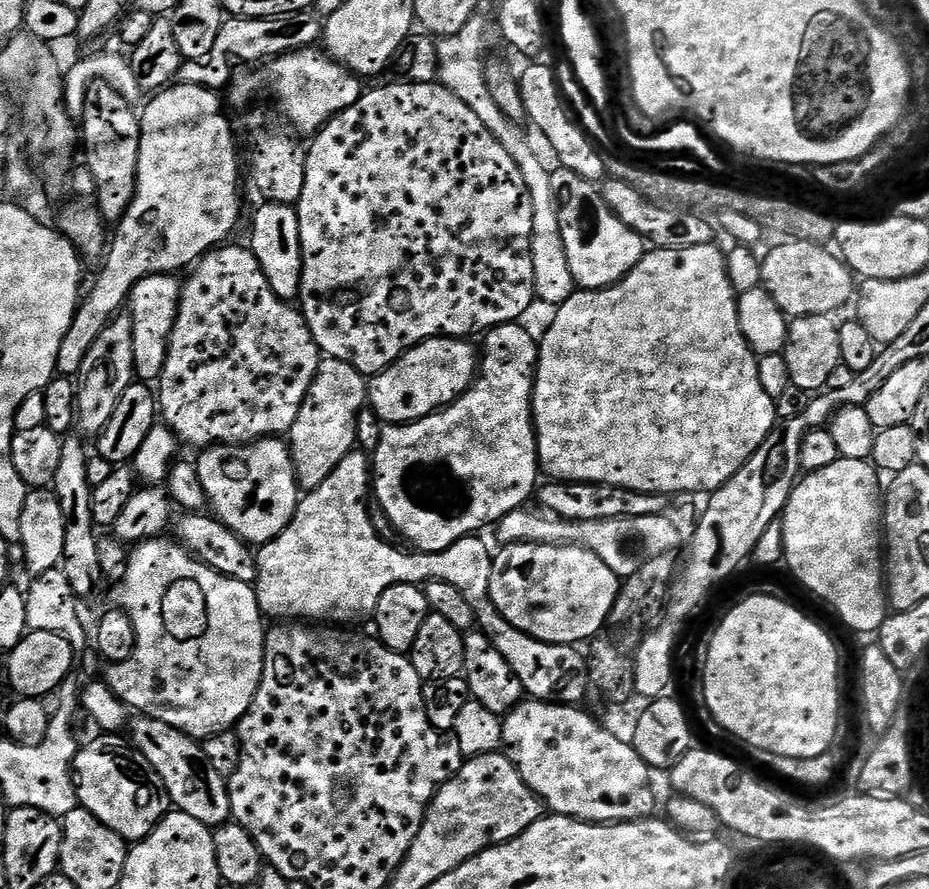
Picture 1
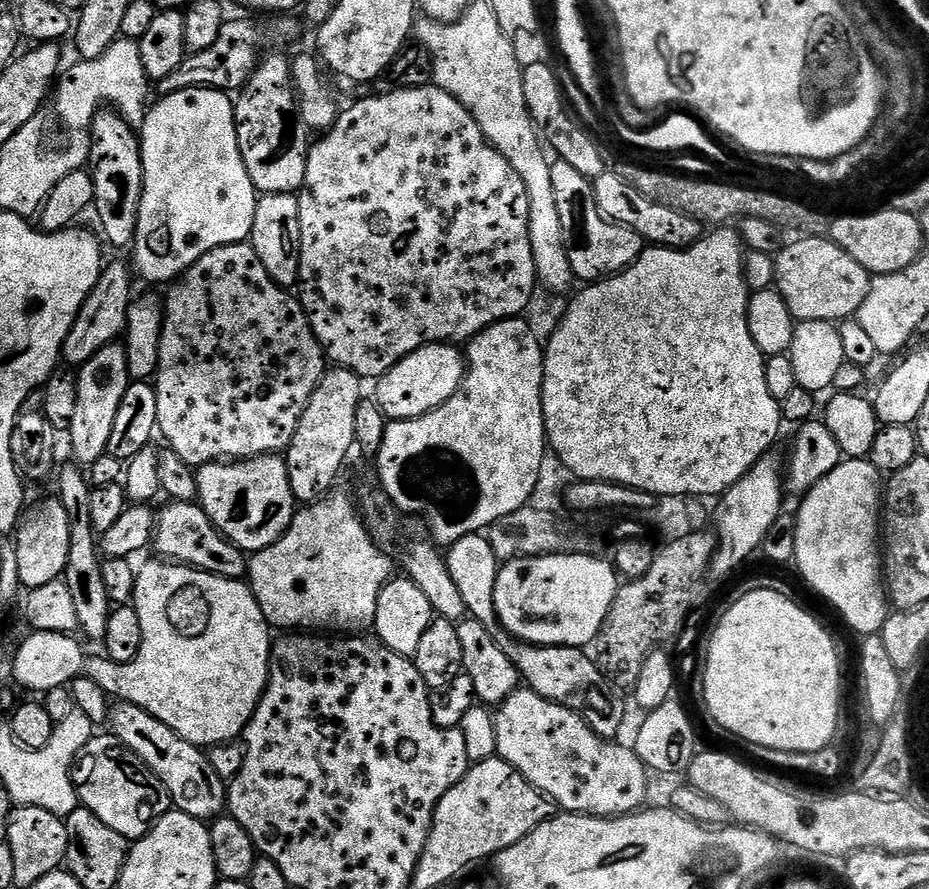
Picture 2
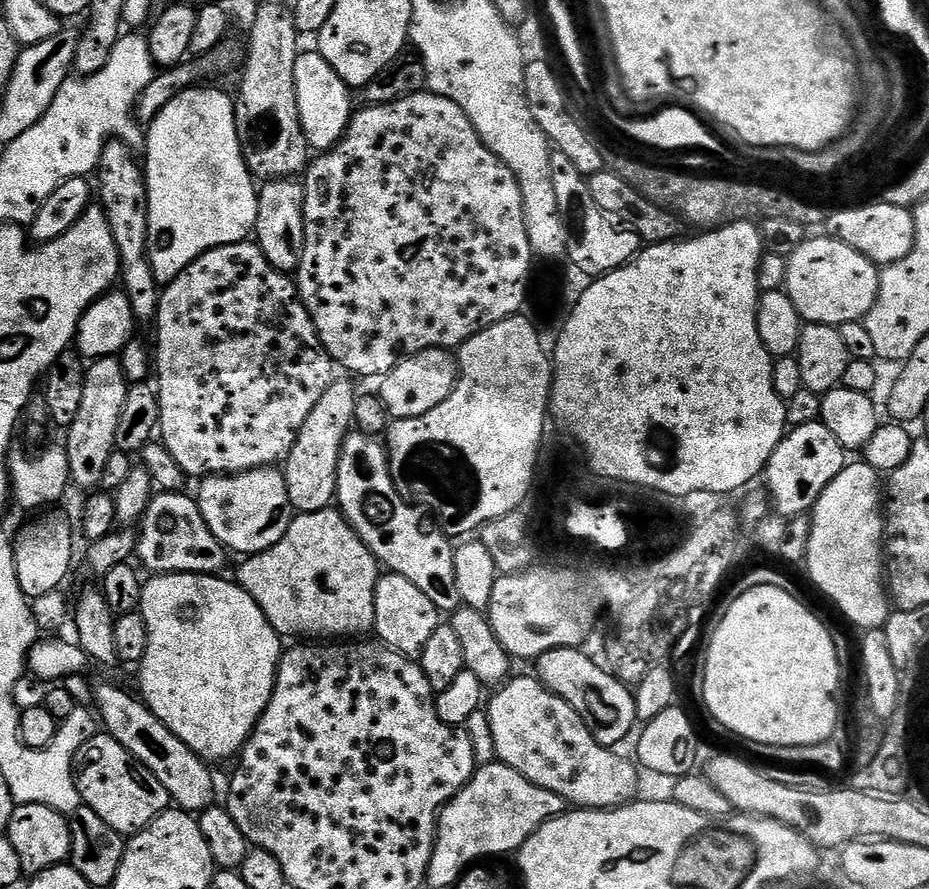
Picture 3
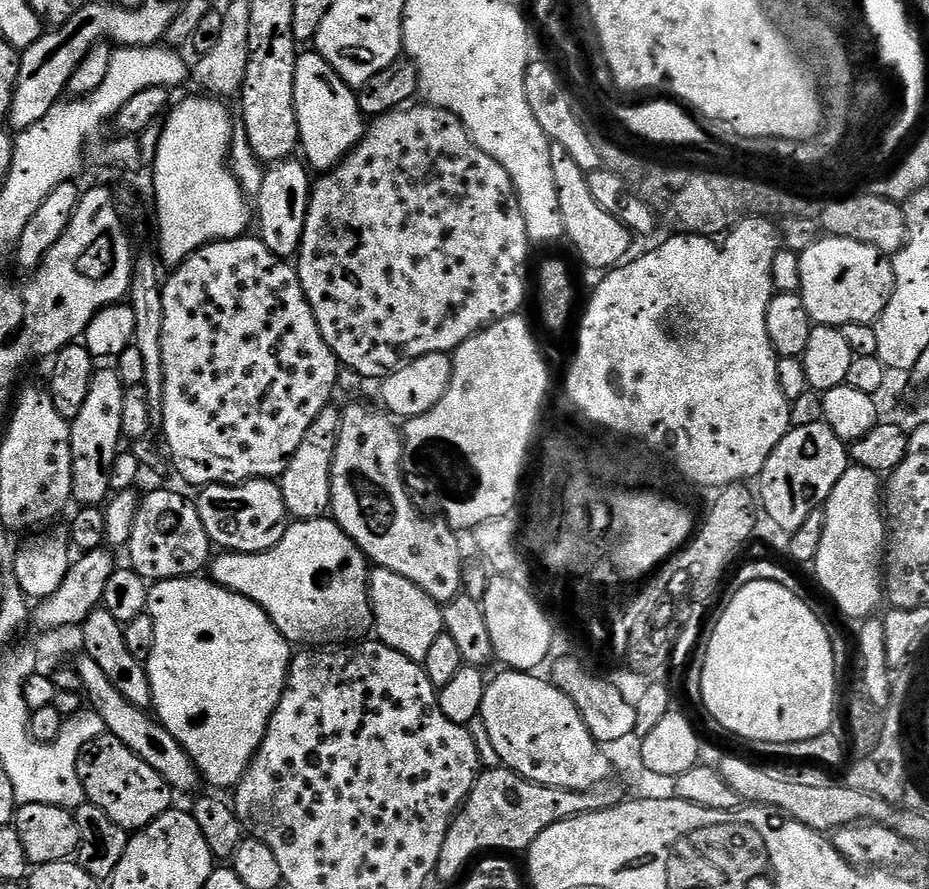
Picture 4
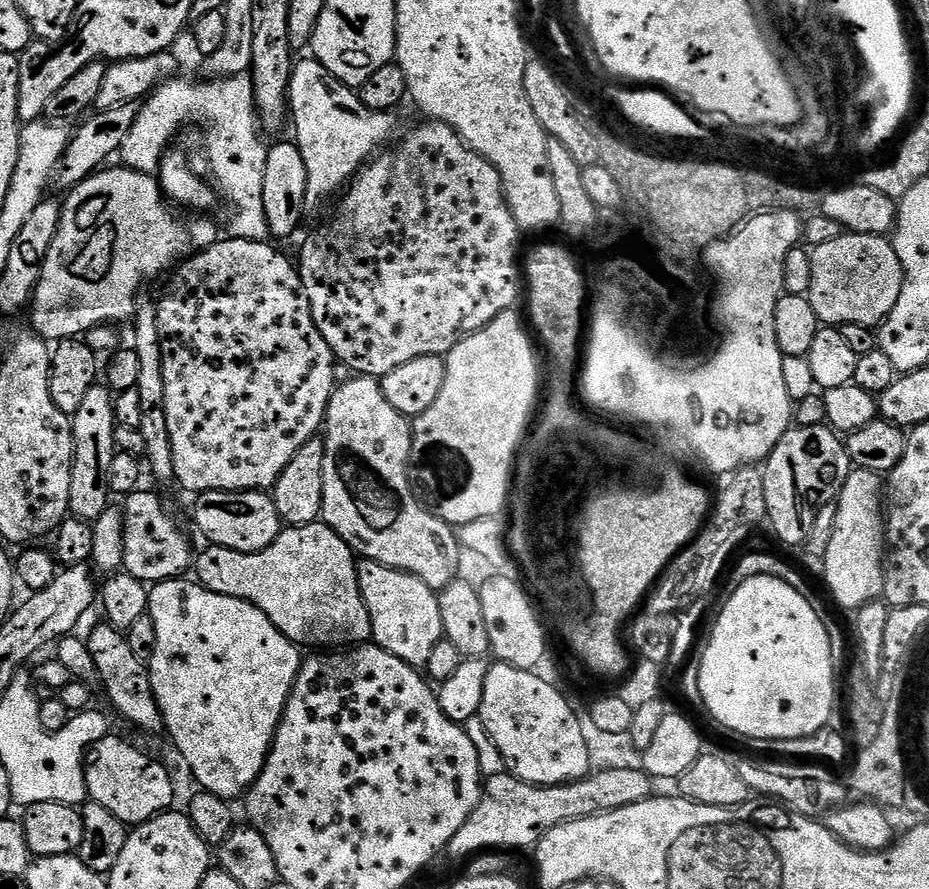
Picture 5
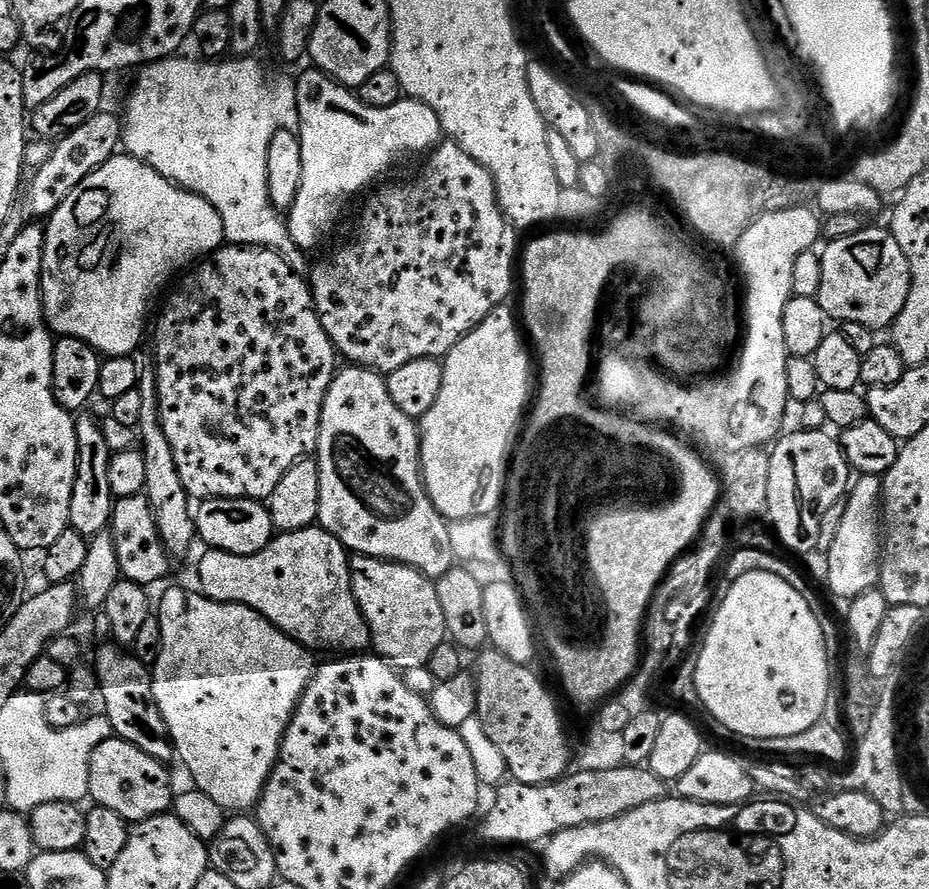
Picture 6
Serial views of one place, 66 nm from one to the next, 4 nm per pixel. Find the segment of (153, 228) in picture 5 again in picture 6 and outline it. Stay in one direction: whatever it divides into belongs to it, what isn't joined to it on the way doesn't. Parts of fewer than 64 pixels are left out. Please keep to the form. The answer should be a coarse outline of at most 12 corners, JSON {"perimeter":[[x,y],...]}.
{"perimeter":[[127,154],[47,221],[44,319],[132,356],[156,287],[225,243]]}

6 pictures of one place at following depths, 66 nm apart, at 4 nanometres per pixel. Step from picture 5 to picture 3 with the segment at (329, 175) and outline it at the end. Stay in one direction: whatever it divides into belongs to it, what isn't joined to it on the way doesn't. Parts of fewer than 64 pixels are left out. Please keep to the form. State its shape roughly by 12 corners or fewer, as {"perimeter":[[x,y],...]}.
{"perimeter":[[318,50],[294,62],[309,149],[329,151],[354,107],[349,85]]}

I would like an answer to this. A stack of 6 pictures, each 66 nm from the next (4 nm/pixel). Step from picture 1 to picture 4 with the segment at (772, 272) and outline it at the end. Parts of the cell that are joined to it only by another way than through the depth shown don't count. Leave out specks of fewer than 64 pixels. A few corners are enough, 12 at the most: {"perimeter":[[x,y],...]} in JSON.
{"perimeter":[[824,234],[799,257],[813,325],[875,325],[892,262]]}

